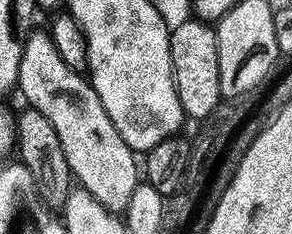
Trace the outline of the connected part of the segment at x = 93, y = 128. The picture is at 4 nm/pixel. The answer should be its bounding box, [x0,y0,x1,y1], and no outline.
[17,30,138,213]

